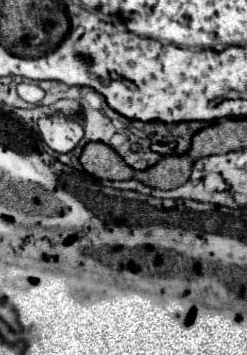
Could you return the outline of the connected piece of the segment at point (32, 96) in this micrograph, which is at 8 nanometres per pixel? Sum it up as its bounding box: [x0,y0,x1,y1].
[17,83,45,105]

